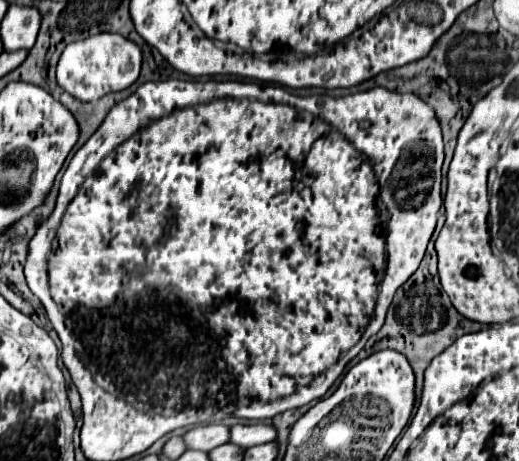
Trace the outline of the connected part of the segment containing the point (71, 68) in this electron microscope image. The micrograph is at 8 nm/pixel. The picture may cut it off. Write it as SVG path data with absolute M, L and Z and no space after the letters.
M99 33L83 41L69 43L57 63L57 83L79 101L95 101L107 93L127 89L139 77L141 51L117 33Z

